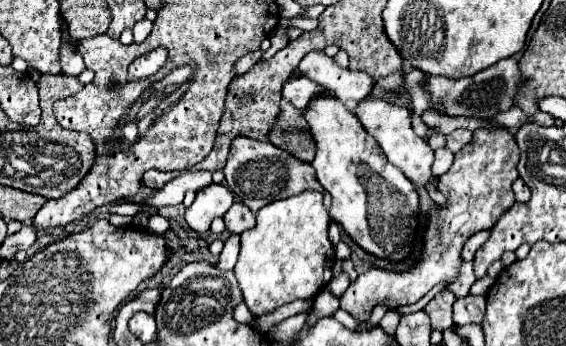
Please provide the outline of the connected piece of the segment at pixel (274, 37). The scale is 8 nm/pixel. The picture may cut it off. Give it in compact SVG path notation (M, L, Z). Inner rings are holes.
M278 26L273 31L274 32L270 34L271 46L266 52L263 53L261 61L266 61L272 58L276 52L284 48L284 46L286 46L289 42L285 28Z

